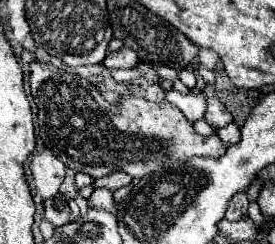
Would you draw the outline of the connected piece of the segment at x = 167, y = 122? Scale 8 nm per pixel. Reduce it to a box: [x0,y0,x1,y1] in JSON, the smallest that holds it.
[30,61,226,179]

